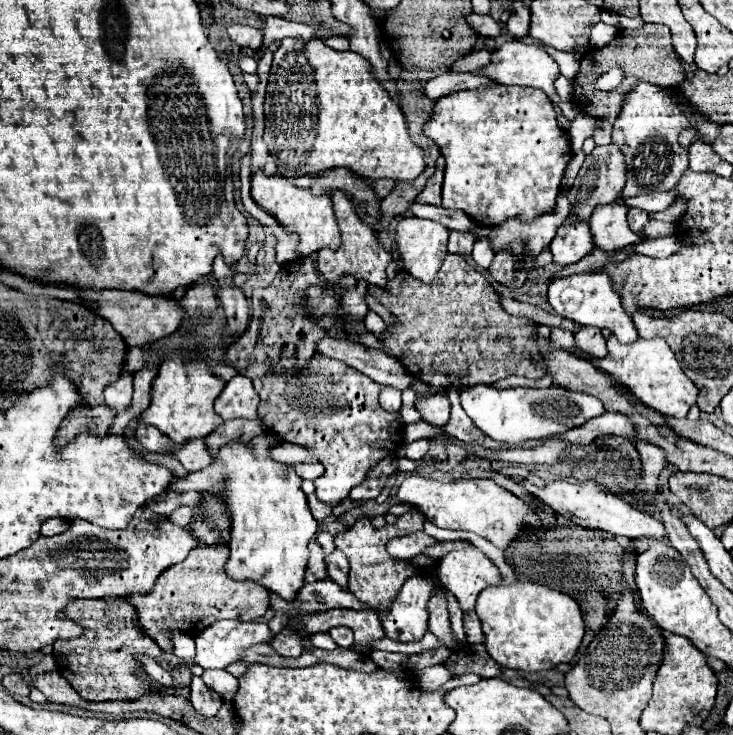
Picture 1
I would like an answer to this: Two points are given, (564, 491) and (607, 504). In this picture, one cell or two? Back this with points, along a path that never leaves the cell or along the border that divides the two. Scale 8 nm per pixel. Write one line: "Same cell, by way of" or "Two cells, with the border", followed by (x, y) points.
Same cell, by way of (569, 494)

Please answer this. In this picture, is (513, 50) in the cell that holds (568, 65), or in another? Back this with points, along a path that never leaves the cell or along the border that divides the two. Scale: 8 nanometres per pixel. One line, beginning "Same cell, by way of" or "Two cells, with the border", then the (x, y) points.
Two cells, with the border (519, 39), (524, 44), (542, 47), (556, 61), (556, 64), (560, 67), (560, 73)

